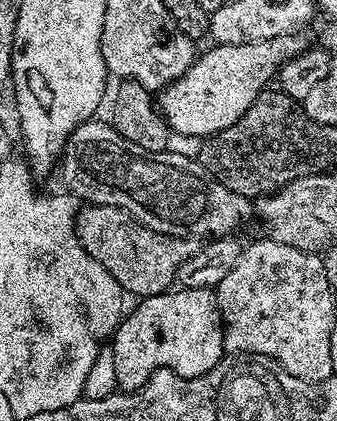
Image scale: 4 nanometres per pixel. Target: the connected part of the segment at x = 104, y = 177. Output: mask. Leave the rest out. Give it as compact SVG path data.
M91 119L85 121L83 125L77 125L66 141L66 148L63 149L60 158L62 181L71 189L67 190L79 202L91 205L111 205L117 209L123 209L144 227L163 233L166 237L183 239L224 237L238 231L234 229L240 228L242 221L249 219L250 213L252 217L251 202L211 177L201 160L194 158L193 161L192 158L185 157L182 153L174 153L174 151L149 153L118 134L110 123L98 120Z

